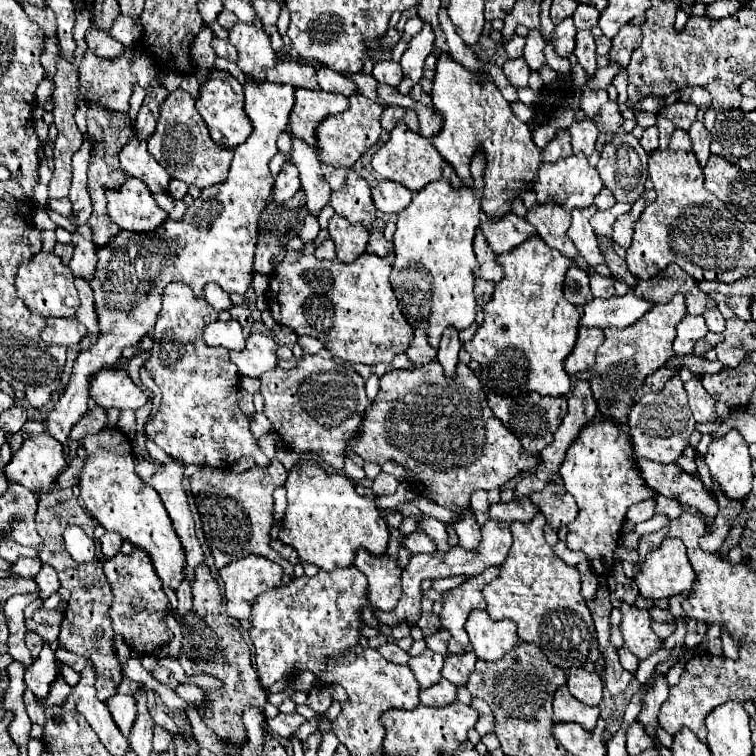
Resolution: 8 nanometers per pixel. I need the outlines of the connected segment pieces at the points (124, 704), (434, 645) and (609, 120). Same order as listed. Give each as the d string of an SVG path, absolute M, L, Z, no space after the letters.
M117 693L117 695L109 697L105 701L105 705L107 705L107 709L109 709L115 725L119 727L119 731L125 737L129 737L131 727L133 727L133 721L137 717L137 707L135 707L133 695L121 695L121 693Z
M439 629L437 633L425 637L425 643L431 651L437 651L441 653L443 657L447 657L447 641L449 641L449 633L445 629Z
M607 101L595 117L587 117L587 119L593 121L597 125L597 129L601 133L605 133L605 135L617 133L621 129L621 125L623 125L623 117L621 117L619 105L615 101Z

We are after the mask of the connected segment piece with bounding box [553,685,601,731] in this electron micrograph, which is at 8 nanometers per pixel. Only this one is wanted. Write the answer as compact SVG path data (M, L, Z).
M565 685L555 693L555 701L553 701L555 723L573 721L573 723L579 723L583 729L593 731L597 725L599 713L601 713L599 707L589 707L589 705L583 705L581 701L575 701L575 697L571 697Z

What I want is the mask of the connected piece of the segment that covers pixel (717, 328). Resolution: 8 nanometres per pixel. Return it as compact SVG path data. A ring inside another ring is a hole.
M709 309L709 311L703 313L703 317L705 317L705 321L707 321L709 331L721 333L721 331L725 329L725 319L723 319L723 315L721 315L719 309Z

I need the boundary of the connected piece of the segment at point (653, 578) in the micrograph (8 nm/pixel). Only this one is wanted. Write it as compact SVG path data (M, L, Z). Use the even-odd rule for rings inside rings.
M665 539L655 551L651 551L635 577L641 597L661 599L691 591L695 571L687 559L683 541Z

